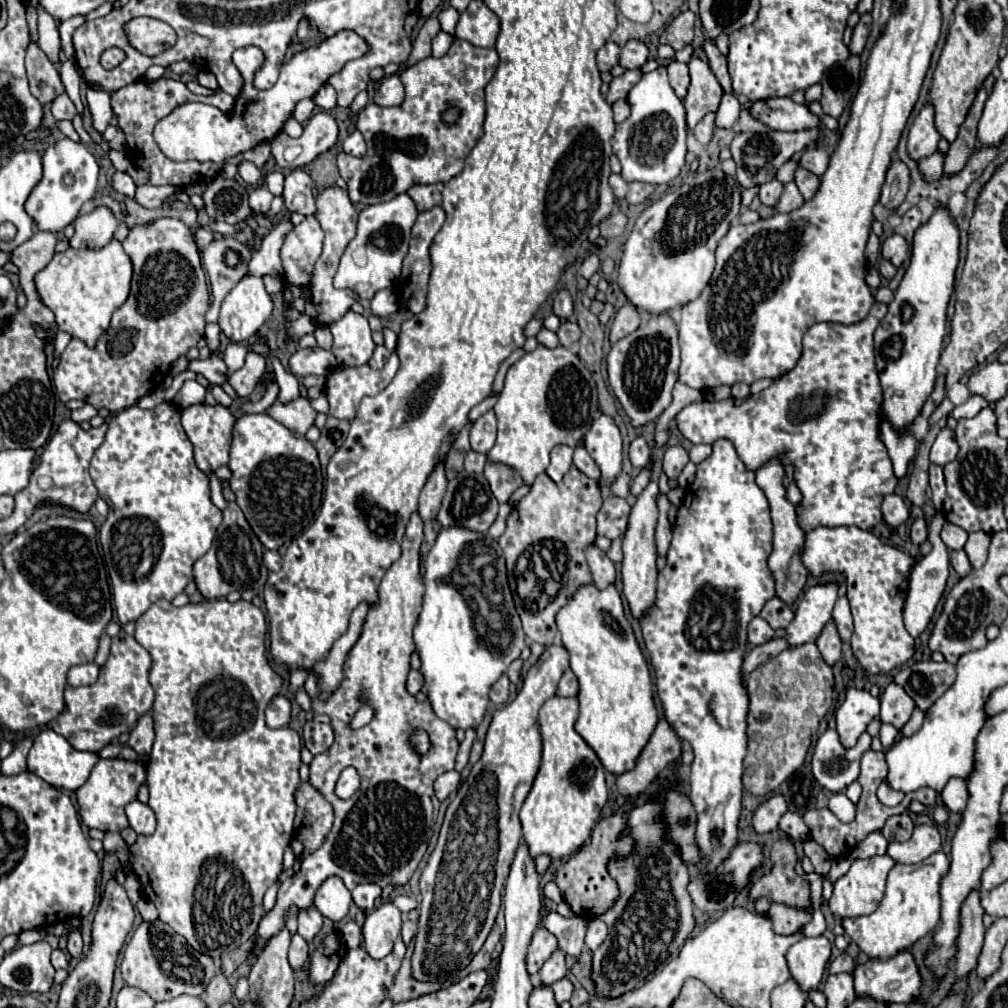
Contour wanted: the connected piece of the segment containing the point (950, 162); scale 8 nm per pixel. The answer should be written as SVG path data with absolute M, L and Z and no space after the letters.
M991 74L986 78L983 88L978 90L978 94L974 98L974 104L972 104L964 124L960 126L958 138L950 144L950 150L948 150L946 162L944 162L944 174L946 176L950 176L952 172L960 172L960 168L964 168L968 156L974 152L976 142L978 142L978 122L980 122L980 116L984 110L984 102L986 102L988 94L992 92L995 80Z

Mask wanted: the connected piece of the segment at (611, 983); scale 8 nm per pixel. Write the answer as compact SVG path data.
M660 800L646 802L640 808L634 808L628 814L628 832L634 836L636 848L632 856L628 856L626 860L608 864L608 872L612 872L612 876L618 878L622 896L604 916L600 916L608 924L608 938L592 956L592 982L594 982L594 994L598 998L618 998L642 986L642 982L662 962L666 962L672 954L676 954L684 946L686 938L694 930L694 914L692 914L694 906L686 892L690 880L688 870L680 860L680 856L676 856L676 848L672 848L672 844L662 840L664 824L660 822L660 812L662 812Z

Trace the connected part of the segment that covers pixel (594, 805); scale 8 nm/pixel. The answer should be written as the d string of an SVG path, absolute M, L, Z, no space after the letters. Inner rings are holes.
M552 696L540 708L538 724L544 742L542 766L520 810L524 842L528 844L532 856L548 854L552 858L562 858L574 854L590 838L590 832L596 826L600 812L608 800L604 766L600 764L594 750L574 730L576 720L576 696Z

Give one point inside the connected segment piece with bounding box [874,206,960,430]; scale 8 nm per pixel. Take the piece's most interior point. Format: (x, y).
(908, 344)

